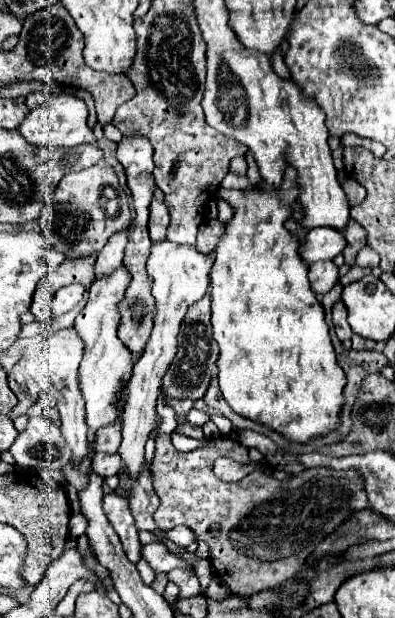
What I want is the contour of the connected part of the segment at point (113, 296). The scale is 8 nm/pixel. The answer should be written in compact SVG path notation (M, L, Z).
M122 264L118 266L112 274L100 276L92 282L90 286L90 298L84 310L76 318L76 332L80 338L86 342L86 354L80 364L80 386L82 394L86 400L86 422L90 426L88 430L88 456L92 456L92 442L94 442L94 432L100 426L112 424L118 418L116 402L118 402L118 390L122 388L122 382L128 380L132 372L132 358L128 348L124 348L124 342L118 338L118 326L120 326L120 312L118 312L118 302L124 298L124 292L130 284L128 268Z

